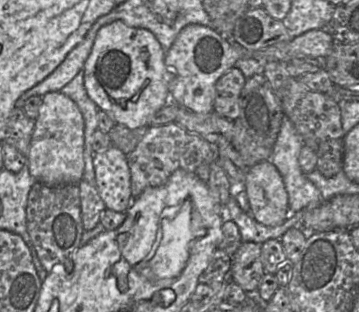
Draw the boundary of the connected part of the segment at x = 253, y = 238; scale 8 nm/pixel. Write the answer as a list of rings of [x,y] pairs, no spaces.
[[[231,197],[225,207],[226,219],[232,220],[239,228],[242,242],[254,242],[262,245],[269,239],[280,239],[291,227],[299,227],[302,219],[302,210],[289,213],[287,219],[278,226],[265,226],[254,217],[243,211],[236,199]]]

